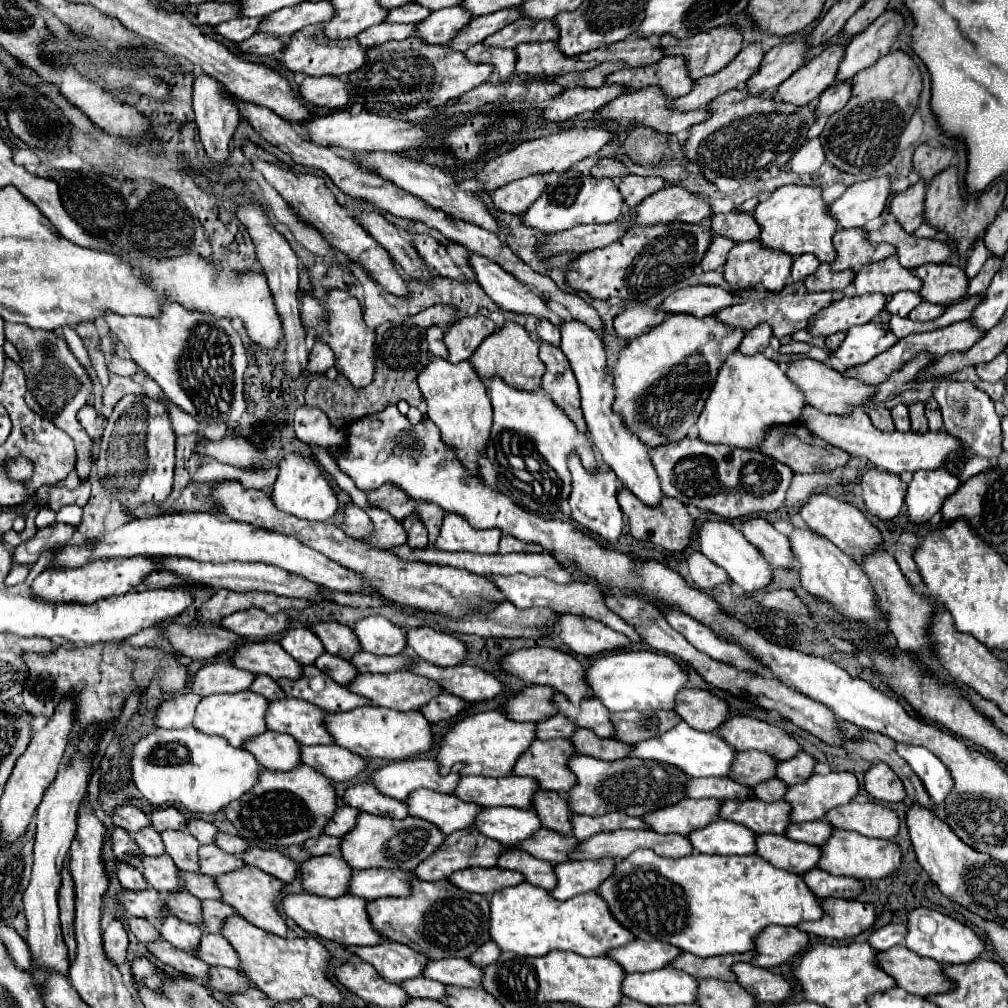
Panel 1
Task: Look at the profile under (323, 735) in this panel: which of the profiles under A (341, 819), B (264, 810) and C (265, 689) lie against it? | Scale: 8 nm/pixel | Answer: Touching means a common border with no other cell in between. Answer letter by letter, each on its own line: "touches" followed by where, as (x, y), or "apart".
A: apart
B: apart
C: touches (278, 699)

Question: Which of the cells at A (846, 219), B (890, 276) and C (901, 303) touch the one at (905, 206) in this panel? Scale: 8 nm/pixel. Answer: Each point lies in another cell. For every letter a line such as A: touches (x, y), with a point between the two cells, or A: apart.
A: touches (887, 203)
B: apart
C: apart

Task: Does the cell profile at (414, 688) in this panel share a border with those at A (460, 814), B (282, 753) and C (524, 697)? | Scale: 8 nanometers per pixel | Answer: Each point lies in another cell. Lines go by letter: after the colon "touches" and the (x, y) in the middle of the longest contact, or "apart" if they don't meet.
A: apart
B: apart
C: apart

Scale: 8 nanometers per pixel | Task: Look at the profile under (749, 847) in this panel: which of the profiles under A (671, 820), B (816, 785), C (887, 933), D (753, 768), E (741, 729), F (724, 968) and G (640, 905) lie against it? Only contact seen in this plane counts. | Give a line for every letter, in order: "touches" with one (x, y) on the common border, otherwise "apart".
A: touches (704, 827)
B: apart
C: apart
D: apart
E: apart
F: apart
G: touches (726, 854)

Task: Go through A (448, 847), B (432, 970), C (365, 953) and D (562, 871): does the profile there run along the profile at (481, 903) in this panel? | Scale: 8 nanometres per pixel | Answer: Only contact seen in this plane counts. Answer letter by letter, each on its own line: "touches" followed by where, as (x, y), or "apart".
A: touches (432, 880)
B: touches (449, 958)
C: touches (409, 947)
D: apart

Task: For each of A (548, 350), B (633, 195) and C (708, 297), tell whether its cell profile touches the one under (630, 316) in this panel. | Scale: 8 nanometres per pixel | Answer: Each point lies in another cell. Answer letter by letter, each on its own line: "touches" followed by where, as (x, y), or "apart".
A: apart
B: apart
C: touches (662, 310)

